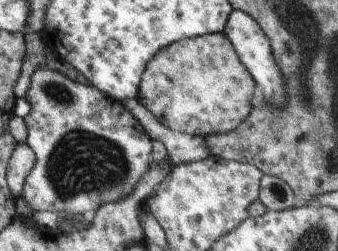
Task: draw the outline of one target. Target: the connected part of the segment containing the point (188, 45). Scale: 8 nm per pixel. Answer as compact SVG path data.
M223 33L184 39L162 49L146 67L138 102L161 125L203 138L237 129L256 106L256 85Z

